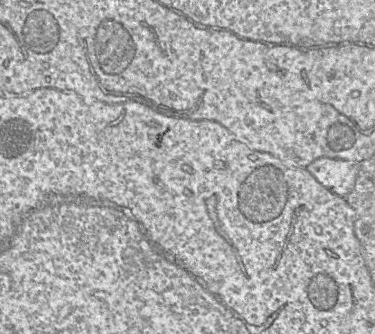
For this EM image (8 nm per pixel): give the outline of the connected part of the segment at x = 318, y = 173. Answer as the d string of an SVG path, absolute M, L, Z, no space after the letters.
M344 159L331 161L316 160L308 167L311 174L321 185L334 194L345 197L354 188L359 163Z

